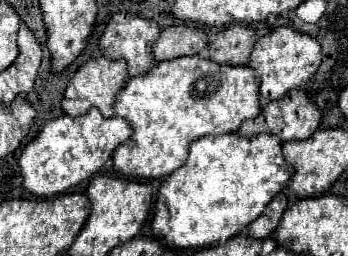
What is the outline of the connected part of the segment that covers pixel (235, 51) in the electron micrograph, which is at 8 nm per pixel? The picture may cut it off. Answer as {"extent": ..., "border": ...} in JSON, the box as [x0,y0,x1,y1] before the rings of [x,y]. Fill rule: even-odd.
{"extent":[207,25,255,65],"border":[[[233,25],[219,31],[217,37],[207,45],[209,59],[219,65],[245,65],[255,43],[255,31],[245,25]]]}

